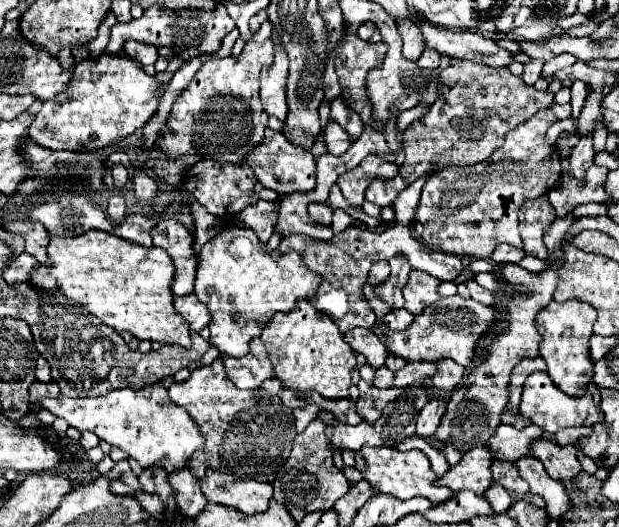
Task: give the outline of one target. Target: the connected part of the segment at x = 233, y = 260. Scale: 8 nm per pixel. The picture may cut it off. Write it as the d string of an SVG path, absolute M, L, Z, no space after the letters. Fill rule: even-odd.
M228 227L222 229L216 237L204 243L200 249L200 263L198 263L198 273L196 273L196 285L194 293L200 303L204 303L212 315L210 321L210 343L220 349L220 353L232 355L232 357L242 357L250 349L250 341L254 337L260 337L260 331L268 323L268 319L278 313L278 311L292 311L298 299L308 299L316 293L320 285L320 277L316 273L308 273L304 269L304 263L300 261L298 253L266 253L260 247L258 237L254 235L252 229L248 227Z

